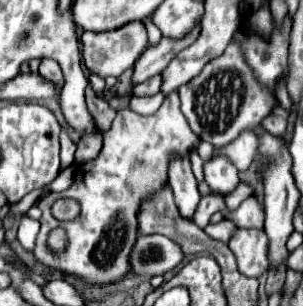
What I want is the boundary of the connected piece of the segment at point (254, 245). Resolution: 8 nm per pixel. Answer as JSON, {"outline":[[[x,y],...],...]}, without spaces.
{"outline":[[[236,229],[228,243],[232,253],[238,259],[238,269],[248,277],[258,277],[262,271],[268,271],[266,233],[260,229]]]}

